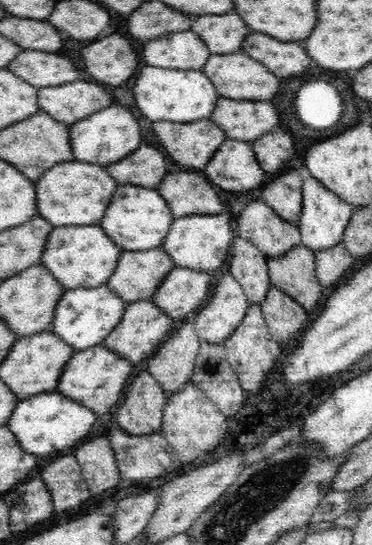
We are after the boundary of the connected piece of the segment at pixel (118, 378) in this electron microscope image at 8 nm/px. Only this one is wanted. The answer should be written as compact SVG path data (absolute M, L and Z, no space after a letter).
M102 344L88 349L75 350L68 365L62 369L62 377L55 391L80 402L97 414L108 413L124 397L124 389L134 373L134 366L132 362L118 356L116 352L112 352Z

